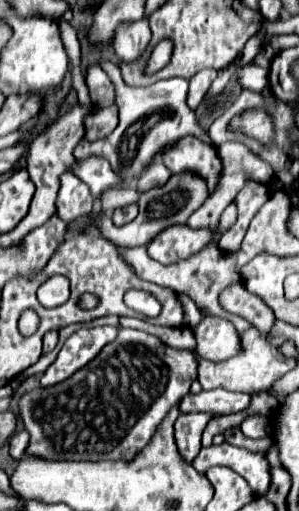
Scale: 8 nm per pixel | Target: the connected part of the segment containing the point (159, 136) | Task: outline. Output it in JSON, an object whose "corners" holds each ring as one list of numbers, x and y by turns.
{"corners":[[101,61,99,67,111,77,111,81,115,85,117,107,119,107,119,125,103,141,89,143,87,139,83,139,75,147,77,159,89,157,89,155,101,155,111,163,111,169,115,169,115,173,119,173,119,177,123,177,123,181,127,181,127,185,129,185,129,183,133,183,141,177,141,173,147,169,147,165,165,147,173,145,175,141,179,141,185,135,193,135,193,137,201,139,203,143,215,147,207,131,199,125,195,111,191,111,185,103,189,81,167,79,167,81,157,81,155,85,149,85,149,87,143,87,143,89,135,89,135,87,127,87,123,83,121,73,119,73,115,63]]}

